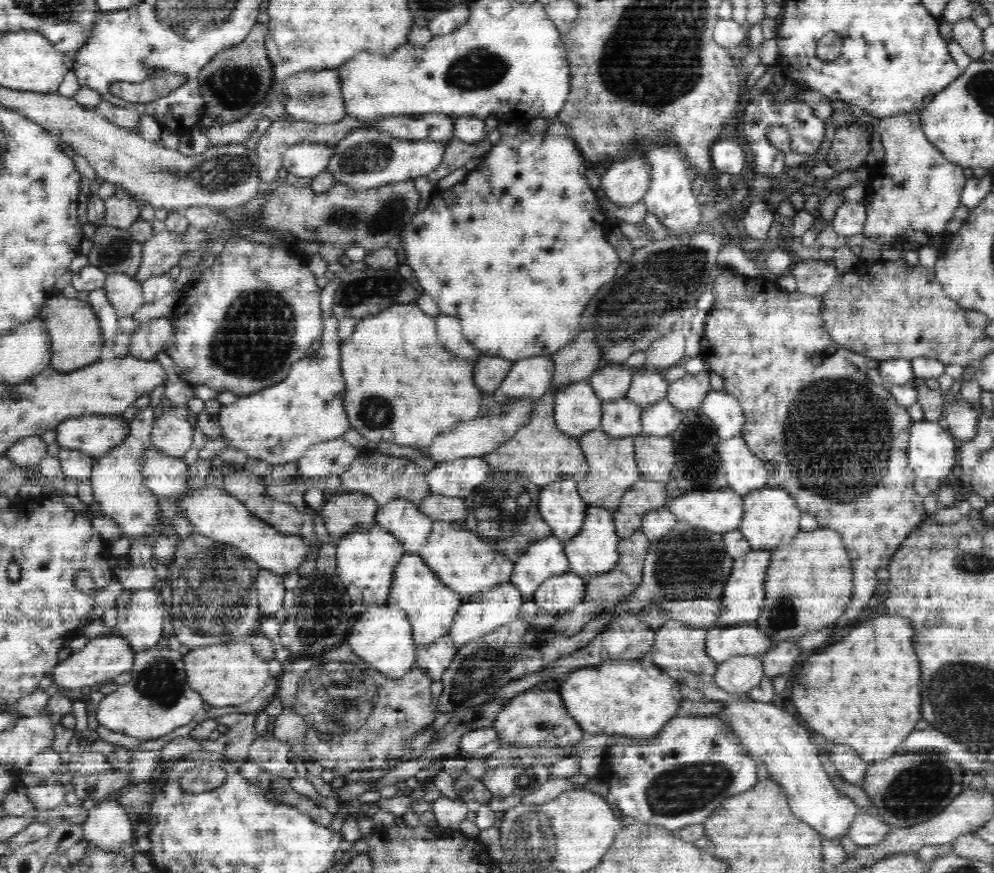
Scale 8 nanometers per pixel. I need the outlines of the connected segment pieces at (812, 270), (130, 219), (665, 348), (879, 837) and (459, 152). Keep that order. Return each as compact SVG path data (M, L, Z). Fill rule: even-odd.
M816 258L798 263L791 274L796 280L796 290L810 296L823 295L836 280L836 267Z
M117 187L114 194L104 200L106 207L103 224L122 229L128 229L140 217L142 207L131 199L128 192Z
M678 330L655 340L646 350L646 367L652 370L667 370L681 363L685 355L686 335Z
M860 813L850 826L847 835L858 847L880 844L892 827L878 815Z
M488 137L484 138L484 140L478 140L478 142L472 142L472 144L468 144L460 139L450 138L445 142L442 163L436 167L436 170L427 174L427 180L434 186L438 186L438 182L444 176L448 176L448 174L452 174L452 172L456 172L460 168L463 169L471 158L476 159L484 155L490 148Z

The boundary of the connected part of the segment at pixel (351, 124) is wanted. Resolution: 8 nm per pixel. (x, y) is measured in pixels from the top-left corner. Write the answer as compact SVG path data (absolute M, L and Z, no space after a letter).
M346 116L340 122L334 124L321 125L316 123L309 123L304 121L295 121L294 119L287 117L286 120L272 122L270 128L266 131L265 135L260 136L258 144L255 146L255 150L259 157L259 177L261 182L267 183L272 180L278 179L278 170L283 167L282 158L283 153L287 148L296 143L322 143L335 145L339 140L342 140L350 130L357 126L364 126L364 121L360 119Z

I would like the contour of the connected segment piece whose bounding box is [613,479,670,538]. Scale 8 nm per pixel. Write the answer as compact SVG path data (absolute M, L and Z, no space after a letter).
M640 479L627 490L618 510L613 511L615 531L620 538L629 537L634 531L640 530L643 517L648 512L669 503L666 488L670 488L667 483Z

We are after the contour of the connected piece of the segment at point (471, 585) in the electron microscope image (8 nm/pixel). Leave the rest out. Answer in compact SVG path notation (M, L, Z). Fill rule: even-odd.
M434 521L430 536L417 553L448 588L455 589L465 599L509 582L515 566L514 560L494 550L494 545L464 528L463 524L448 521Z

